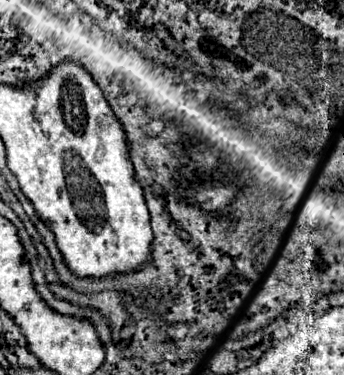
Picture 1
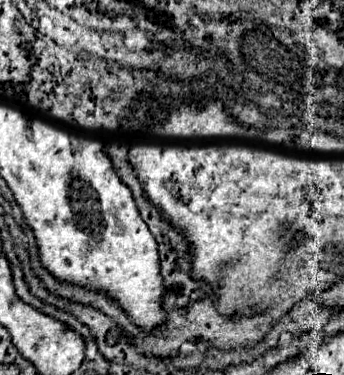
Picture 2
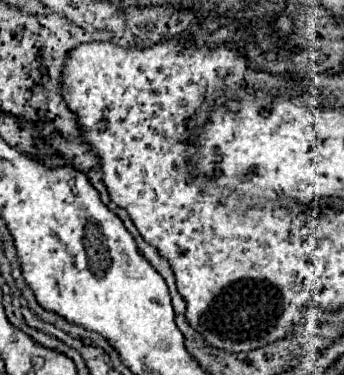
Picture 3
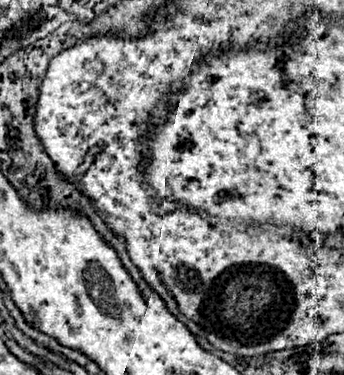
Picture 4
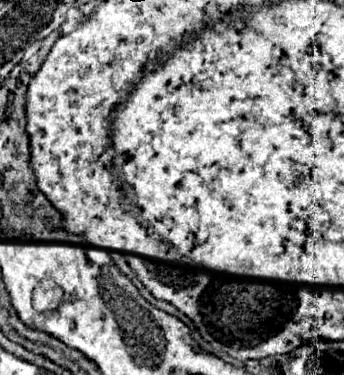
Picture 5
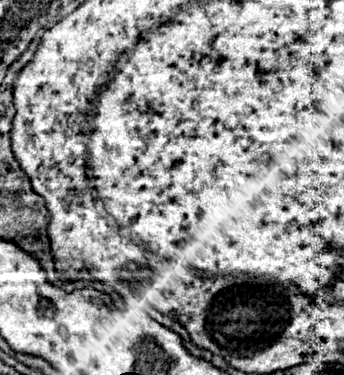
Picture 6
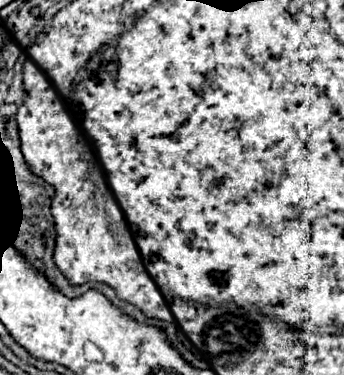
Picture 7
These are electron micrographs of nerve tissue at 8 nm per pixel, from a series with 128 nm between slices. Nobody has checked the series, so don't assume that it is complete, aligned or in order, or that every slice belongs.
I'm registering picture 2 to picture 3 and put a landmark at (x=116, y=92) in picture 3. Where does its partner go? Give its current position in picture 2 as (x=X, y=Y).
(x=112, y=116)

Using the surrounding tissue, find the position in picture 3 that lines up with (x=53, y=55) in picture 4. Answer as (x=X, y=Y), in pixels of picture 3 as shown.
(x=55, y=45)

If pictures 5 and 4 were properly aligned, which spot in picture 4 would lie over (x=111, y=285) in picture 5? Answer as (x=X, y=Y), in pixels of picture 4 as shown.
(x=108, y=305)

